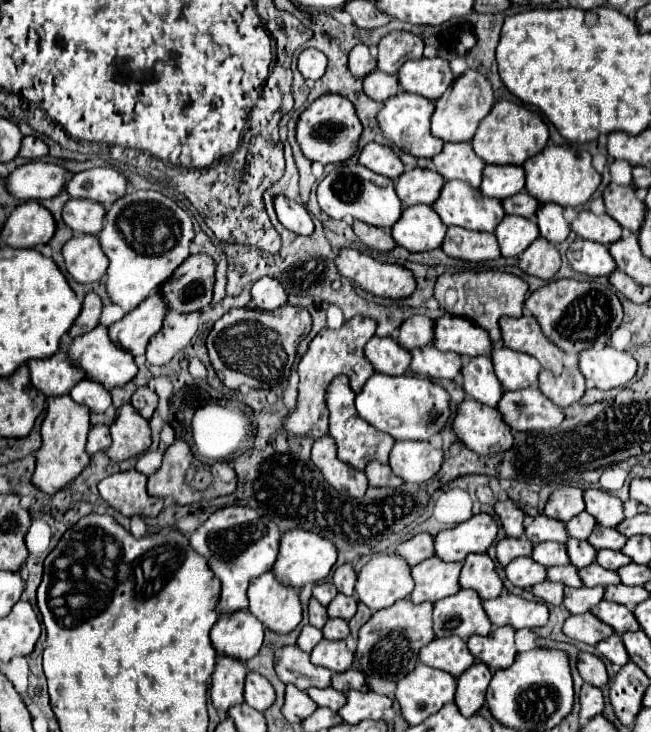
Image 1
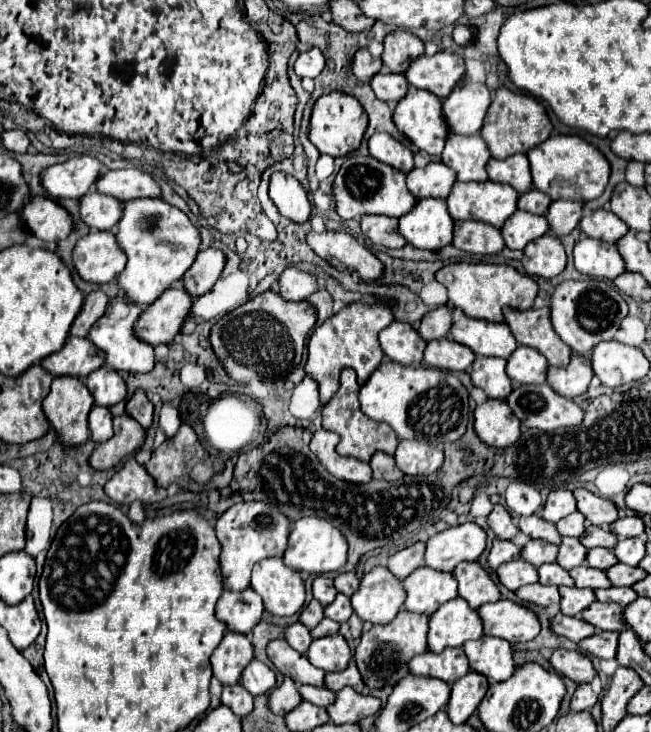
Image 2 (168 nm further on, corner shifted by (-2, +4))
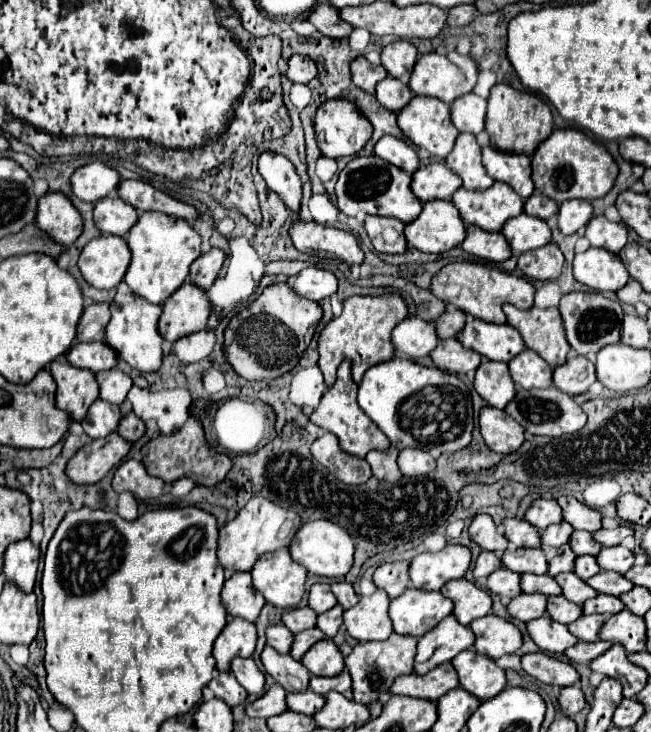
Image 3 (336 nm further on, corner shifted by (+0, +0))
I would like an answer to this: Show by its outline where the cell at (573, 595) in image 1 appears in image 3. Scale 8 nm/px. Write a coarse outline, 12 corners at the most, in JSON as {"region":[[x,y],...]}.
{"region":[[550,596],[546,614],[560,624],[582,616],[580,606]]}

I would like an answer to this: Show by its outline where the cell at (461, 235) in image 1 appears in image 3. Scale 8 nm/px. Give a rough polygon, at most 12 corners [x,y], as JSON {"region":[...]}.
{"region":[[466,228],[462,248],[492,262],[512,256],[502,232]]}

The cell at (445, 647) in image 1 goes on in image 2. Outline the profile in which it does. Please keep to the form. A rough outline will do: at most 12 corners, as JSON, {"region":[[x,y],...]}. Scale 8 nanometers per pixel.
{"region":[[462,648],[428,650],[410,660],[410,672],[452,684],[470,666]]}

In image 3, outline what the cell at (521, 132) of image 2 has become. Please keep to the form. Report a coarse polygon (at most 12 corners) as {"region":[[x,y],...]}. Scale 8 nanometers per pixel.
{"region":[[496,84],[486,132],[502,152],[532,156],[552,134],[550,106]]}

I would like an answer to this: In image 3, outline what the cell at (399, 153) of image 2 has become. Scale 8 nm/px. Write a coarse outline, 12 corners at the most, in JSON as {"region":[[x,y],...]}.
{"region":[[380,138],[378,158],[408,174],[418,170],[418,154],[400,138]]}

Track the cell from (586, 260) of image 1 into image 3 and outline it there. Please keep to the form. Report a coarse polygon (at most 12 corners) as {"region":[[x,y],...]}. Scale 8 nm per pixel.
{"region":[[604,248],[576,254],[574,276],[598,292],[630,280],[622,260]]}

